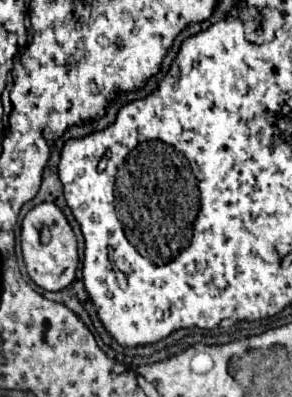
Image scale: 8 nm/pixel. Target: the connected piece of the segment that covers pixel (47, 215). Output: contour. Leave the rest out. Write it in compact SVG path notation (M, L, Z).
M43 202L29 210L21 224L21 250L27 274L39 288L59 292L75 280L75 270L79 266L77 240L65 214L53 202Z

